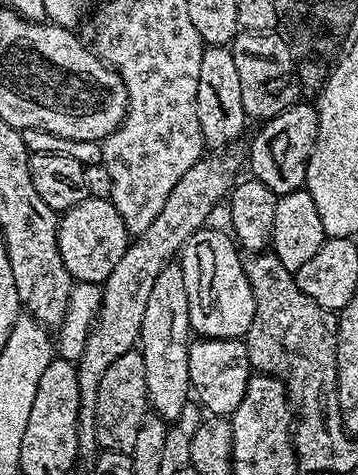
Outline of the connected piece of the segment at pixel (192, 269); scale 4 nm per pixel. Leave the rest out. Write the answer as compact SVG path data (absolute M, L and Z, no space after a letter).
M204 227L194 233L181 253L185 287L189 291L191 327L200 338L243 339L255 318L253 287L243 270L243 257L236 242L226 232L211 228Z

